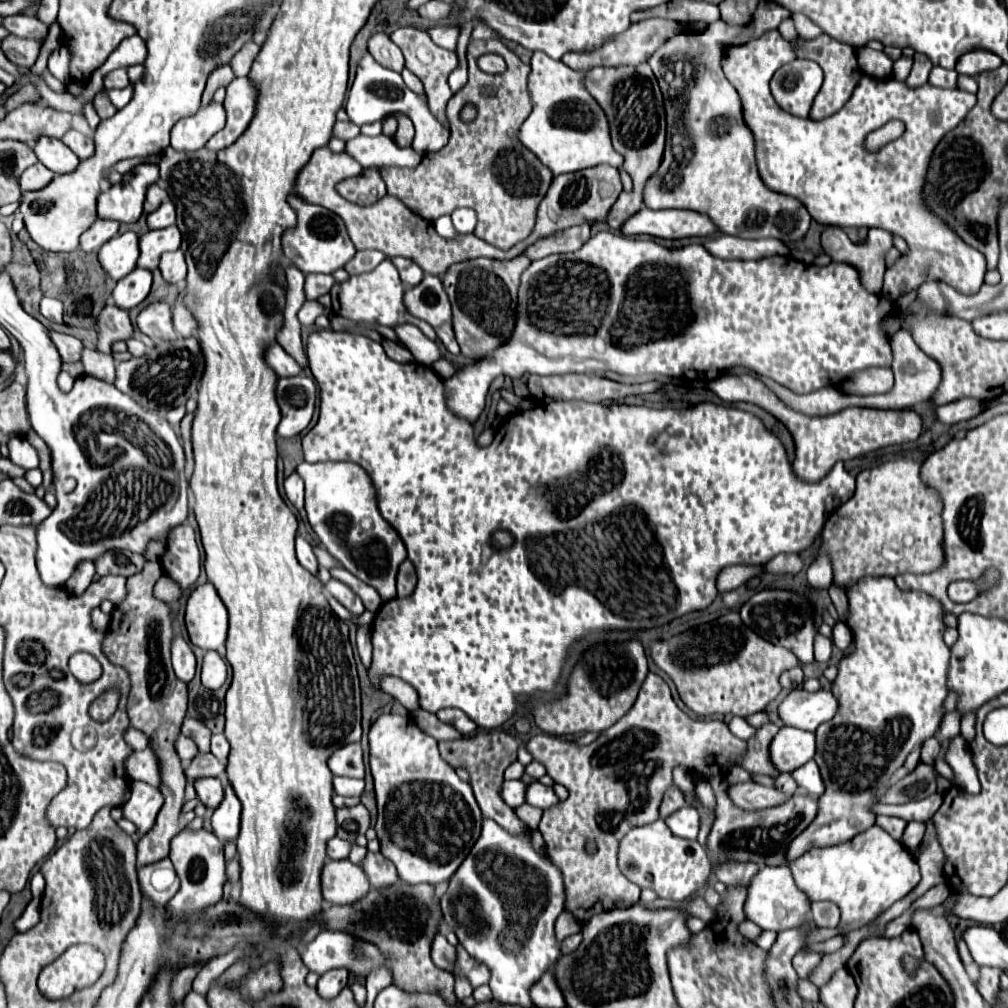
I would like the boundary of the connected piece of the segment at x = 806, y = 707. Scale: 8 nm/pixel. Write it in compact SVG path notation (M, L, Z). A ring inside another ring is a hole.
M803 688L793 690L779 706L779 716L785 726L815 732L823 722L829 722L839 710L837 698L829 690L807 692Z

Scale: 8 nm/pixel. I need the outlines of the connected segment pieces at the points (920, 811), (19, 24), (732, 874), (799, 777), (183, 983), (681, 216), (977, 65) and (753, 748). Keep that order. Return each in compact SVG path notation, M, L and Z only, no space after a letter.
M931 798L899 805L877 804L877 808L875 808L877 814L893 814L893 816L903 818L908 822L912 820L927 822L929 816L933 816L937 810L939 810L939 804L935 804Z
M19 14L19 16L7 16L3 20L3 26L15 34L15 36L21 36L21 38L33 38L37 42L43 42L49 28L37 18L37 16L25 16L25 14Z
M743 864L743 866L717 866L715 876L727 886L743 886L747 888L753 880L753 876L759 872L759 866L755 864Z
M815 760L803 764L799 770L791 772L791 774L797 780L799 788L803 788L811 798L819 798L819 794L823 794L823 780L821 780Z
M189 964L189 966L181 968L179 974L175 976L175 980L173 980L173 1000L175 1000L175 1004L179 1000L183 1000L183 996L191 990L191 982L197 976L199 968L201 968L201 964Z
M643 208L635 218L629 218L623 228L623 234L637 236L649 234L657 238L693 238L693 236L711 236L717 232L717 226L711 224L711 218L701 212L691 210L649 210Z
M971 50L959 58L955 70L959 70L959 74L965 74L965 76L979 76L981 72L999 68L1001 64L1003 60L989 50Z
M767 724L767 726L761 726L757 730L757 734L747 740L749 750L747 750L747 758L743 758L743 768L749 774L765 774L765 776L779 774L779 770L771 762L771 754L769 754L769 746L777 732L779 732L777 724Z

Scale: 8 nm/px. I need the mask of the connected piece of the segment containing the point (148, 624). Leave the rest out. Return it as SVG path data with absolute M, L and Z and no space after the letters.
M147 562L143 572L133 574L127 578L127 598L123 604L119 604L113 612L113 620L105 638L105 654L113 664L123 666L129 676L131 676L131 694L129 694L129 702L127 702L127 714L131 720L133 728L139 728L143 732L149 734L151 738L151 748L153 752L159 756L161 762L161 786L159 790L165 796L165 804L159 810L157 822L155 826L137 842L137 866L143 866L147 862L157 862L163 860L165 856L169 856L169 842L173 836L177 836L181 832L179 826L179 816L181 816L181 806L179 802L185 802L185 774L179 762L179 756L175 754L173 742L181 732L181 722L187 710L187 684L181 682L173 668L171 668L171 638L173 638L173 628L171 628L171 614L169 614L169 606L165 602L159 602L157 598L153 598L153 586L155 582L163 576L163 570L159 566L159 562Z

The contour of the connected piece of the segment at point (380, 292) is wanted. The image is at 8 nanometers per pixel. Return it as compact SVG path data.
M387 258L383 260L375 270L367 272L367 274L361 274L361 276L351 276L347 282L336 283L335 288L331 289L331 304L332 311L351 322L365 322L365 324L379 324L379 326L399 326L399 324L415 324L417 328L421 328L421 332L435 340L435 330L431 324L415 318L413 314L407 312L405 304L403 304L403 294L405 294L405 288L403 288L403 282L399 278L399 272L395 268L395 264Z

